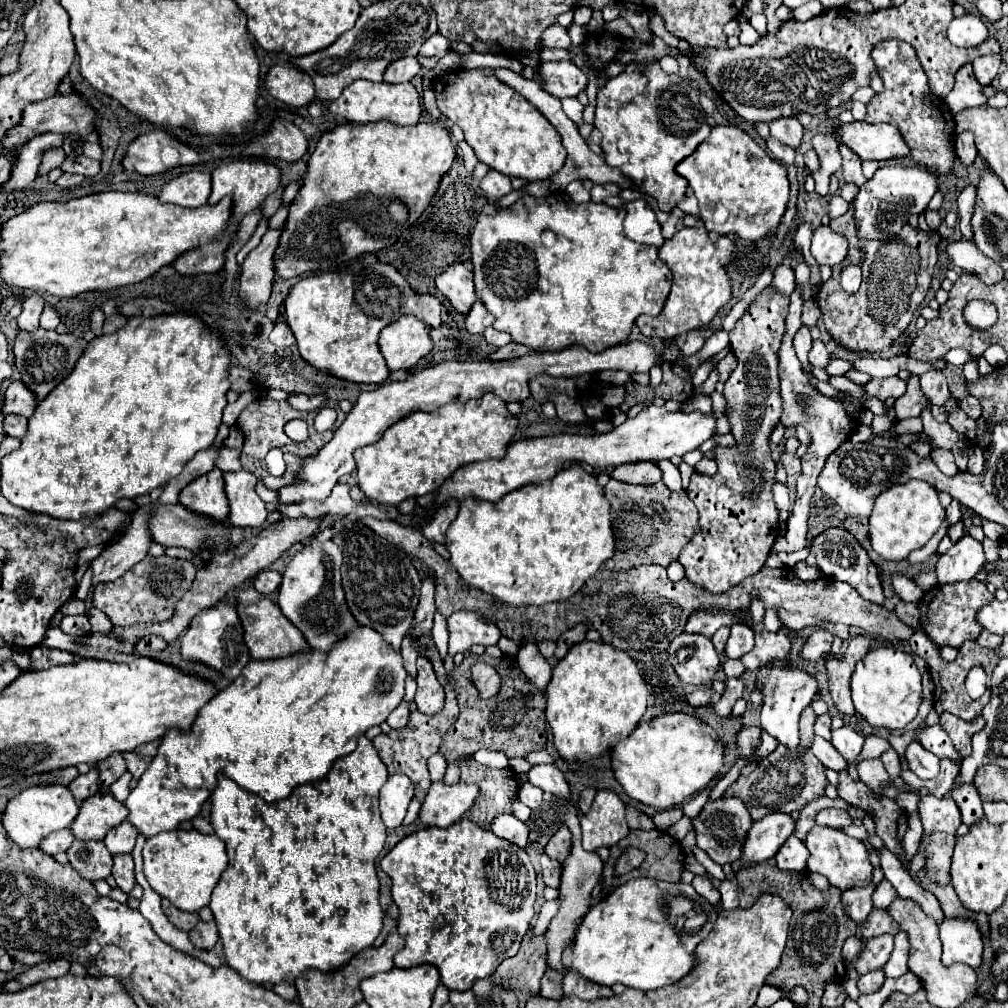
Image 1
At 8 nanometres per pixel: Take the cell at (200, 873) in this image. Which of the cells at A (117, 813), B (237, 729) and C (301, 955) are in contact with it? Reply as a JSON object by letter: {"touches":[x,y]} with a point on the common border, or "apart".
{"A":"apart","B":{"touches":[162,832]},"C":{"touches":[225,867]}}

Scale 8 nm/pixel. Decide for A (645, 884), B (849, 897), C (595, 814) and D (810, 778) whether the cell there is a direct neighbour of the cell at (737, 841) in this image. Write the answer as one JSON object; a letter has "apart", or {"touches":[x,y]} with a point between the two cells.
{"A":"apart","B":"apart","C":"apart","D":{"touches":[743,804]}}

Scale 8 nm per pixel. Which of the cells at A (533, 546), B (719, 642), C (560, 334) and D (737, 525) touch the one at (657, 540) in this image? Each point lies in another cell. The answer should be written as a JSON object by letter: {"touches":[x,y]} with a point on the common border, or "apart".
{"A":{"touches":[612,523]},"B":"apart","C":"apart","D":{"touches":[693,504]}}

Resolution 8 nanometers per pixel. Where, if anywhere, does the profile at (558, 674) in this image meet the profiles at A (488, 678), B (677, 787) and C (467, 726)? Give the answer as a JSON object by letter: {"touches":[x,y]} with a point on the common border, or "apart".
{"A":"apart","B":{"touches":[628,736]},"C":{"touches":[545,708]}}

